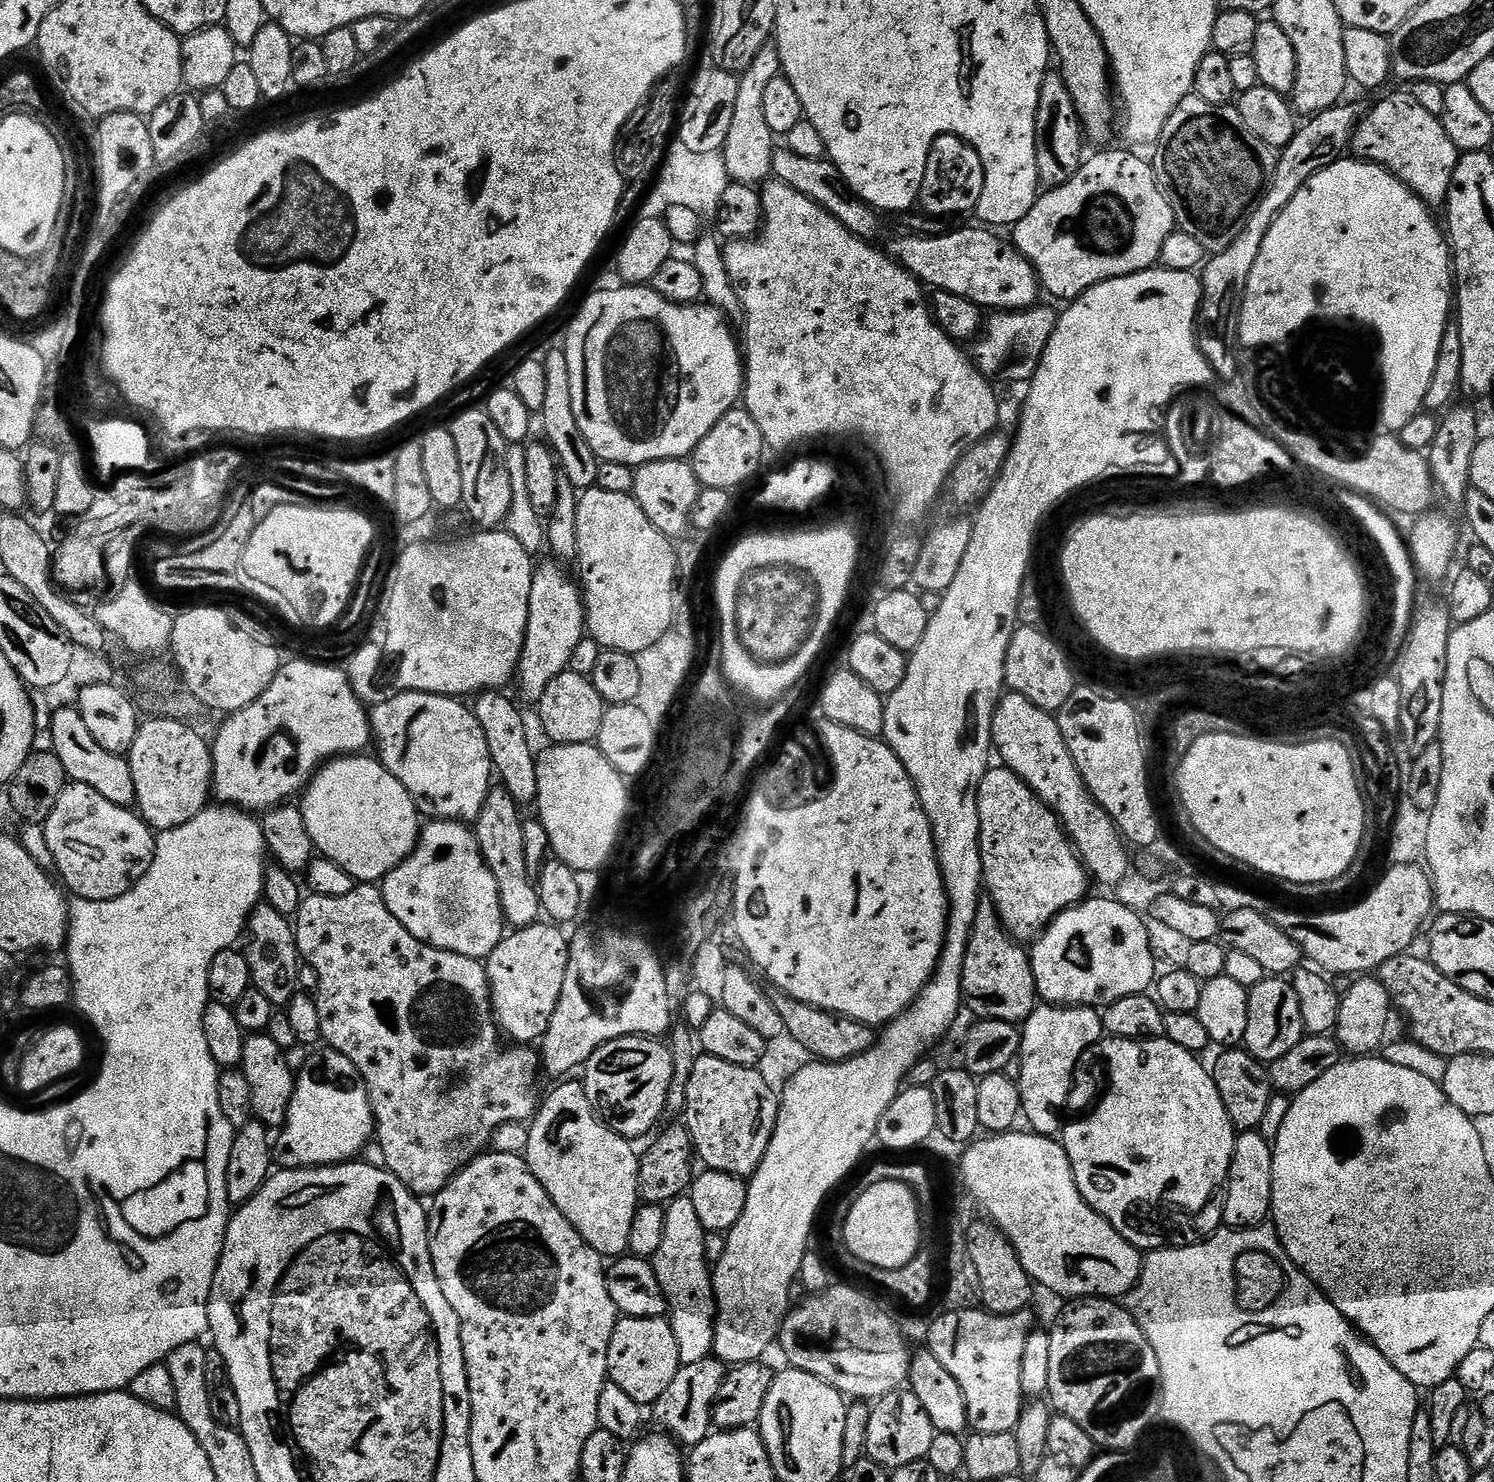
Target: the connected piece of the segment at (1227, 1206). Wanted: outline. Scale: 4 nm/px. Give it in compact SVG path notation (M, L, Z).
M1259 1131L1242 1132L1236 1137L1234 1154L1228 1171L1228 1186L1224 1198L1224 1223L1226 1228L1259 1228L1272 1214L1272 1187L1274 1186L1274 1158L1272 1144L1262 1138Z

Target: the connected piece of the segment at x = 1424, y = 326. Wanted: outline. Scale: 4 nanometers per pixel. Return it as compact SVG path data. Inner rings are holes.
M1341 158L1326 166L1298 194L1294 194L1294 202L1278 214L1278 218L1270 226L1270 234L1266 234L1266 242L1262 242L1262 250L1258 250L1258 258L1254 262L1254 270L1250 270L1250 282L1246 282L1244 300L1240 304L1238 317L1238 340L1248 340L1248 344L1264 344L1264 340L1280 340L1280 336L1288 336L1300 320L1308 320L1308 316L1360 316L1360 320L1368 320L1368 324L1376 324L1380 328L1380 336L1384 336L1384 380L1388 380L1388 400L1384 400L1384 420L1392 424L1400 432L1411 419L1422 412L1426 390L1430 390L1430 378L1434 378L1434 366L1438 366L1438 350L1442 346L1442 338L1450 326L1450 317L1454 312L1454 265L1450 245L1443 227L1436 225L1432 217L1433 209L1414 195L1397 176L1391 176L1377 164L1359 158Z

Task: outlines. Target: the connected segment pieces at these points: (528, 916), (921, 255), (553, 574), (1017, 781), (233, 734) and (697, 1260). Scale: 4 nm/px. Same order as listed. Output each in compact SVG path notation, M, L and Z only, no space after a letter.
M493 786L488 789L482 814L474 822L480 853L484 856L486 866L490 866L490 874L494 874L494 882L498 882L504 919L513 929L529 928L542 916L537 885L533 876L527 873L526 849L523 845L524 820L520 812L521 805L514 802L514 798L503 786Z
M975 227L949 236L896 236L886 245L886 251L929 289L961 296L982 310L1022 312L1033 307L1042 296L1042 289L1032 263L1005 237L1004 241L987 227Z
M549 562L535 569L532 573L532 585L530 586L530 614L526 622L526 634L524 635L524 649L520 655L520 663L516 670L515 683L520 684L520 692L526 699L538 702L542 698L546 686L558 678L558 674L568 671L570 657L578 647L578 642L585 639L586 621L584 619L584 597L577 581L572 580L563 572L565 570L559 563Z
M989 767L978 790L980 819L980 853L984 867L984 888L987 899L996 908L996 915L1005 932L1017 942L1032 942L1051 924L1053 918L1068 908L1074 908L1089 895L1090 873L1077 856L1071 840L1065 834L1060 819L1032 793L1030 786L1009 768Z
M299 658L281 667L279 674L266 686L266 694L250 706L231 713L216 732L212 749L212 790L221 805L243 808L263 814L299 797L321 767L338 756L354 756L373 743L369 709L351 686L348 673L332 662Z
M685 1194L673 1200L664 1208L664 1213L666 1214L666 1230L662 1234L662 1246L658 1246L658 1254L652 1260L652 1268L658 1274L658 1282L662 1282L662 1290L668 1299L666 1316L672 1321L674 1338L678 1338L681 1365L702 1362L713 1355L712 1343L716 1329L716 1291L712 1288L713 1269L706 1258L704 1227L702 1222L698 1222L698 1214L694 1211L691 1195Z

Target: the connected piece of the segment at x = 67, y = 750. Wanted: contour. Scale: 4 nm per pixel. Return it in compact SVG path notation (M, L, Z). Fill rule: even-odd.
M57 707L52 714L52 751L62 762L69 781L74 784L85 784L90 790L98 790L102 798L114 802L114 806L132 808L136 802L134 794L134 774L130 774L130 766L124 756L110 754L86 730L86 722L82 722L79 707Z

